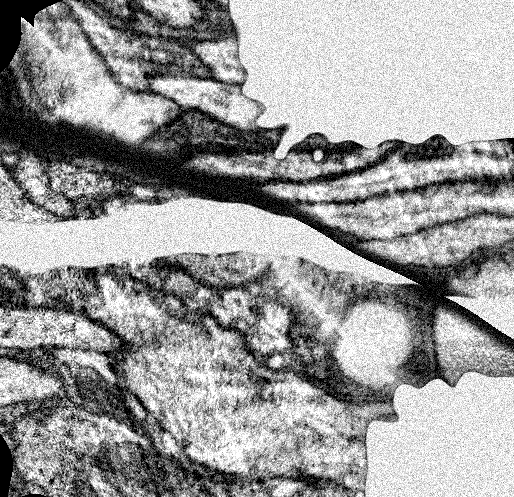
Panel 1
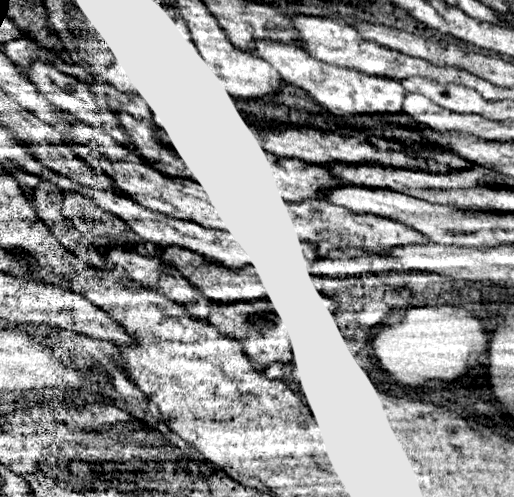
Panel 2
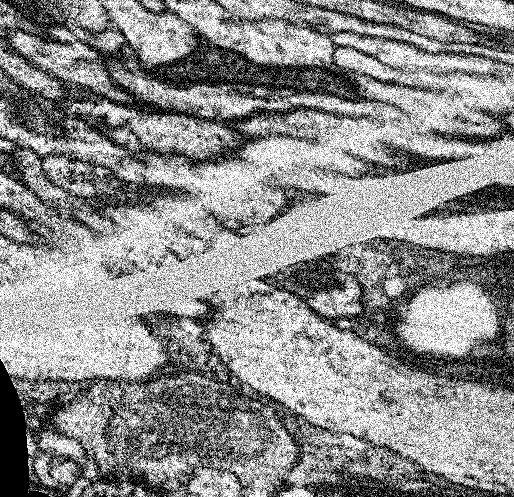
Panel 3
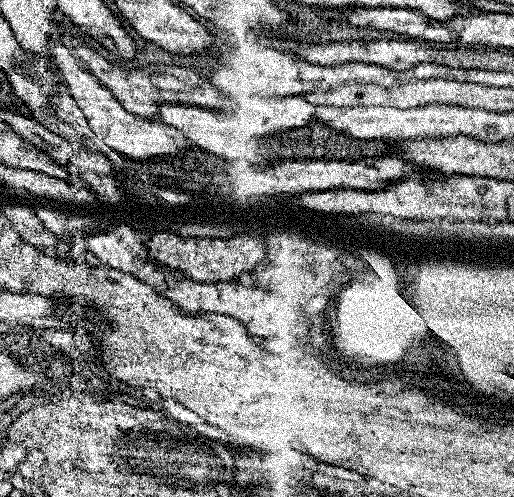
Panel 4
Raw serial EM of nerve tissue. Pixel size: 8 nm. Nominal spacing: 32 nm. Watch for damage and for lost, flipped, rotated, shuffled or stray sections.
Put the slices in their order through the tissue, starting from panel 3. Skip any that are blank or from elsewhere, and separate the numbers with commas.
3, 2, 1, 4

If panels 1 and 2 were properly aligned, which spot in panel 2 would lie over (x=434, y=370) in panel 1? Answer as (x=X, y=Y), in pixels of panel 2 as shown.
(x=487, y=387)

